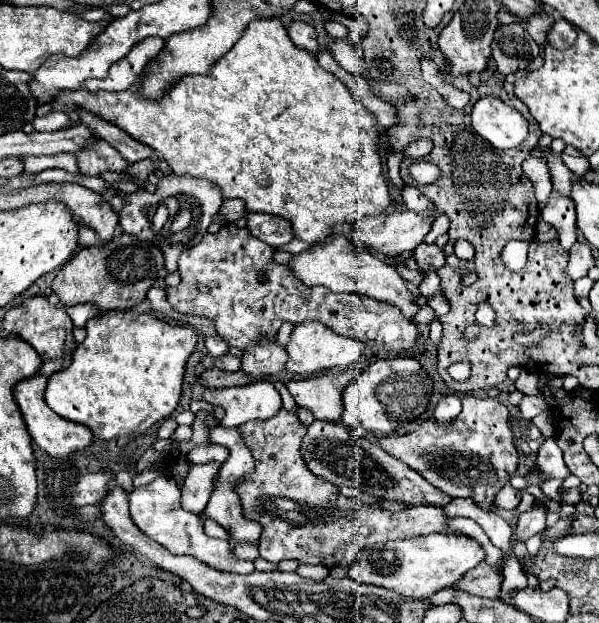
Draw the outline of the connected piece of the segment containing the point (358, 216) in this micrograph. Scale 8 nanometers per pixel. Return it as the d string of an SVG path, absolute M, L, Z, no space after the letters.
M273 17L273 19L255 19L253 23L249 23L249 27L245 29L243 37L233 45L233 49L229 49L215 65L213 69L209 69L209 73L205 75L183 75L181 79L177 79L171 89L167 89L159 99L145 99L145 95L141 95L141 87L143 87L143 79L147 75L147 67L143 69L143 73L137 77L135 85L131 85L127 91L119 91L119 93L107 93L107 91L85 91L85 89L77 89L77 91L59 91L57 97L51 103L53 111L89 111L117 127L121 127L123 131L127 131L133 139L153 147L165 161L167 165L173 169L173 173L177 175L191 175L191 177L205 177L209 181L213 181L225 199L229 197L237 197L245 201L247 211L259 211L259 213L271 213L271 215L279 215L291 221L295 237L305 241L305 243L315 243L319 239L325 239L327 233L331 231L331 227L335 223L357 223L367 215L375 215L375 213L383 213L391 199L389 199L389 191L387 191L387 183L381 171L381 159L377 153L377 139L379 133L375 129L375 117L373 113L369 113L347 89L345 83L341 83L341 79L337 79L333 73L325 71L317 57L311 55L309 51L297 49L293 47L293 41L289 39L283 23Z

